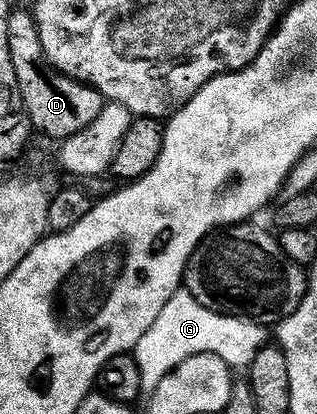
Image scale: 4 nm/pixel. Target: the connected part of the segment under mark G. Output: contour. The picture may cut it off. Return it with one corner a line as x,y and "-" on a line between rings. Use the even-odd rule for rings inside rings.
183,288
176,290
166,304
162,304
162,312
142,332
142,340
138,340
136,349
136,363
140,373
141,391
150,392
182,360
195,354
210,352
218,356
230,368
247,368
250,360
254,360
254,352
266,344
264,338
265,327
250,318
237,318
234,314
219,314
194,300
190,292

